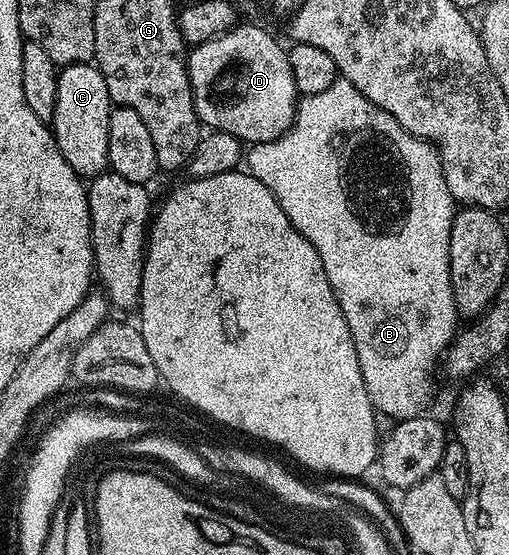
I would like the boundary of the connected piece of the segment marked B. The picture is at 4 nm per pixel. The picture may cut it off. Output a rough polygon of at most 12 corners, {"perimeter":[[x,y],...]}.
{"perimeter":[[344,79],[248,172],[337,269],[374,410],[433,401],[459,329],[437,150]]}

